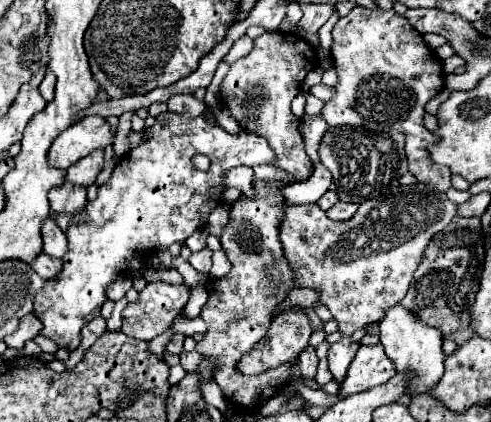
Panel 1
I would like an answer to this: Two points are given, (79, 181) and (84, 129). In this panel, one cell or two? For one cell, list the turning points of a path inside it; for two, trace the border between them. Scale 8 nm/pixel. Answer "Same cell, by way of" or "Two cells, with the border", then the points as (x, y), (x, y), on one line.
Two cells, with the border (65, 170), (74, 165), (74, 163), (78, 163), (80, 159), (85, 159), (94, 151), (100, 150), (105, 152)

